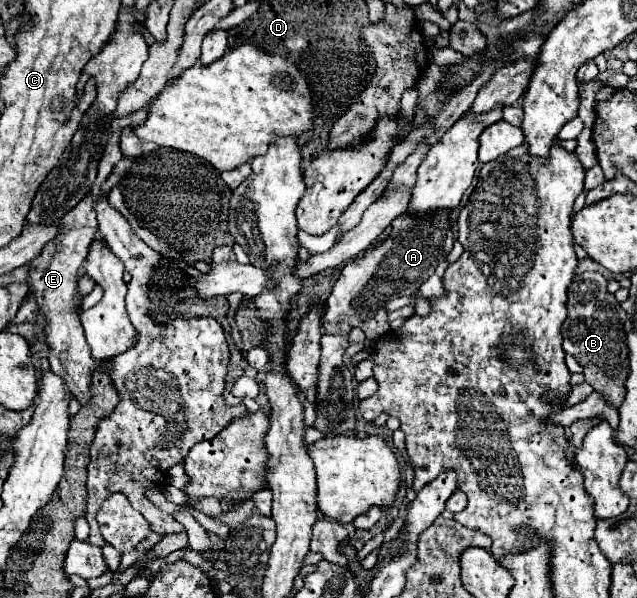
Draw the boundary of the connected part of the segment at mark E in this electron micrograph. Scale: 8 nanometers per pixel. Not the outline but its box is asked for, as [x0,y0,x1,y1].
[29,197,97,405]

